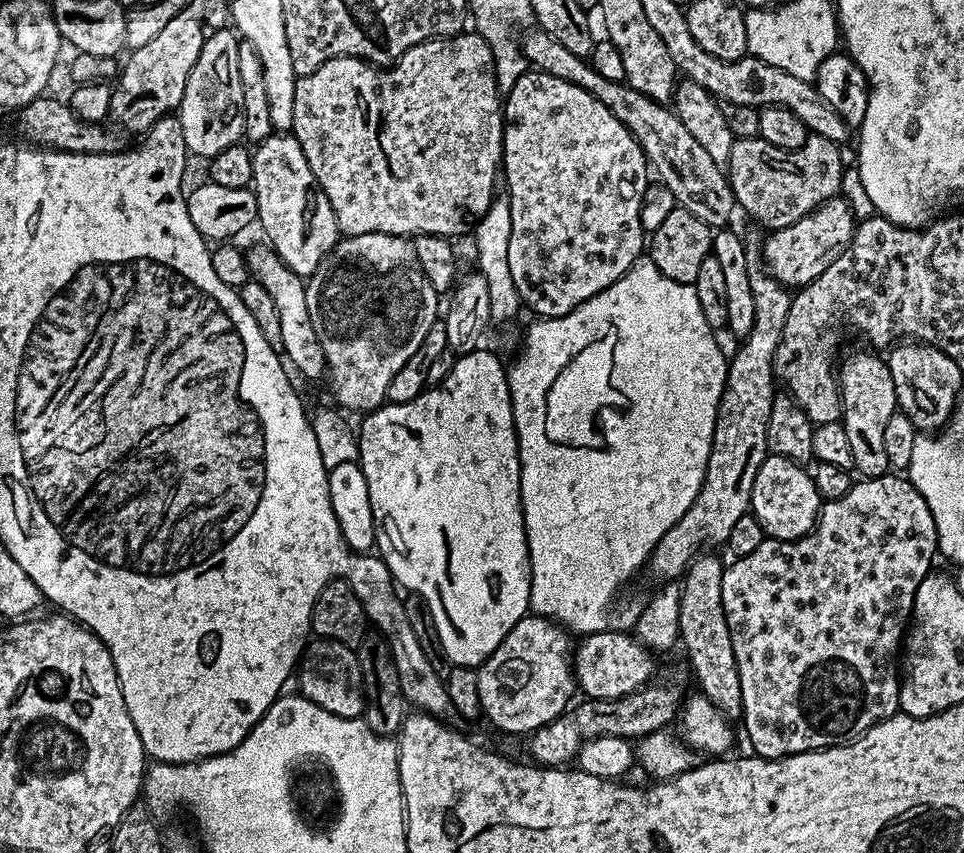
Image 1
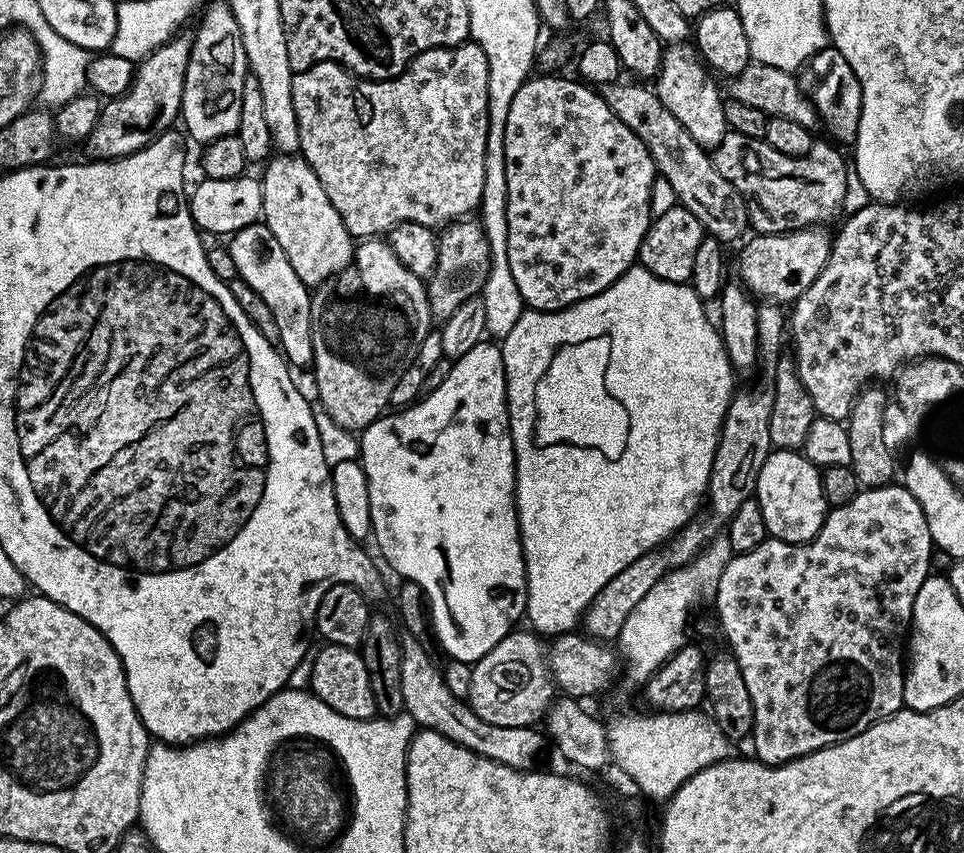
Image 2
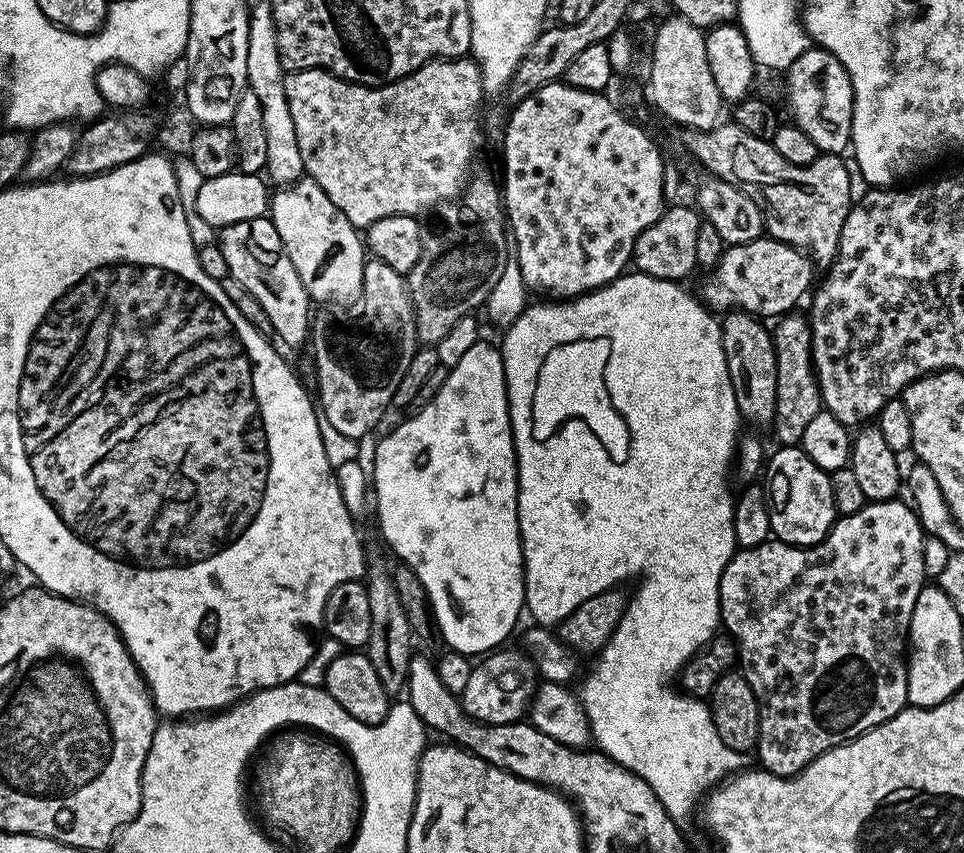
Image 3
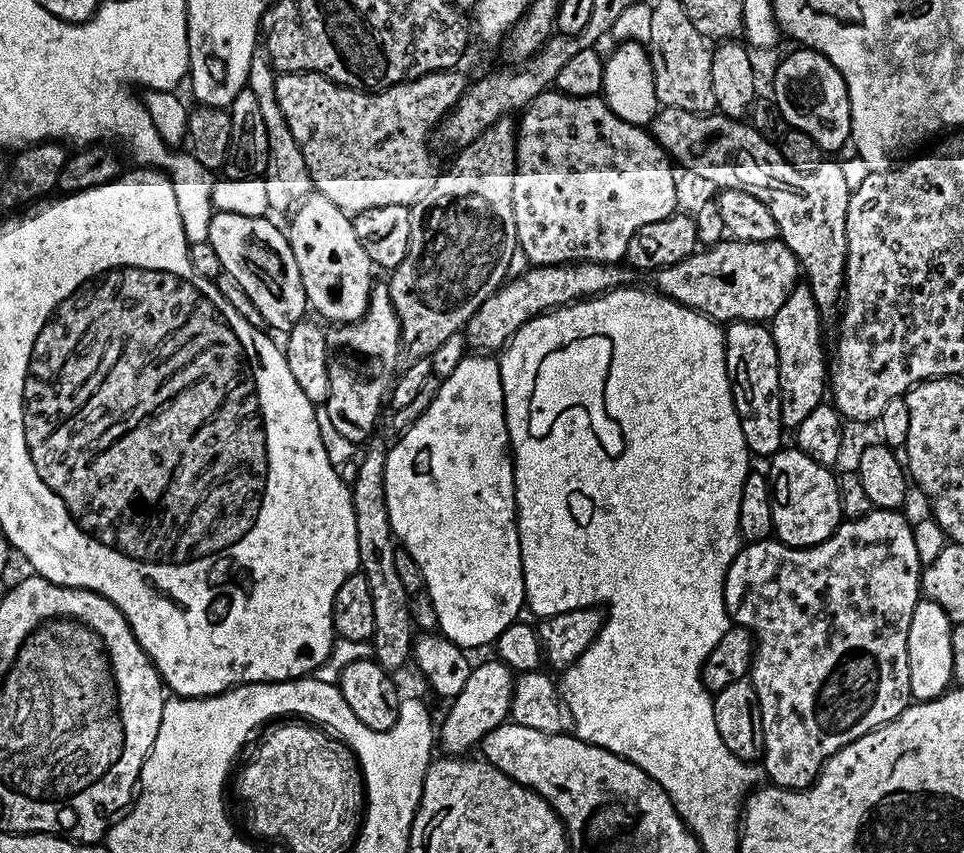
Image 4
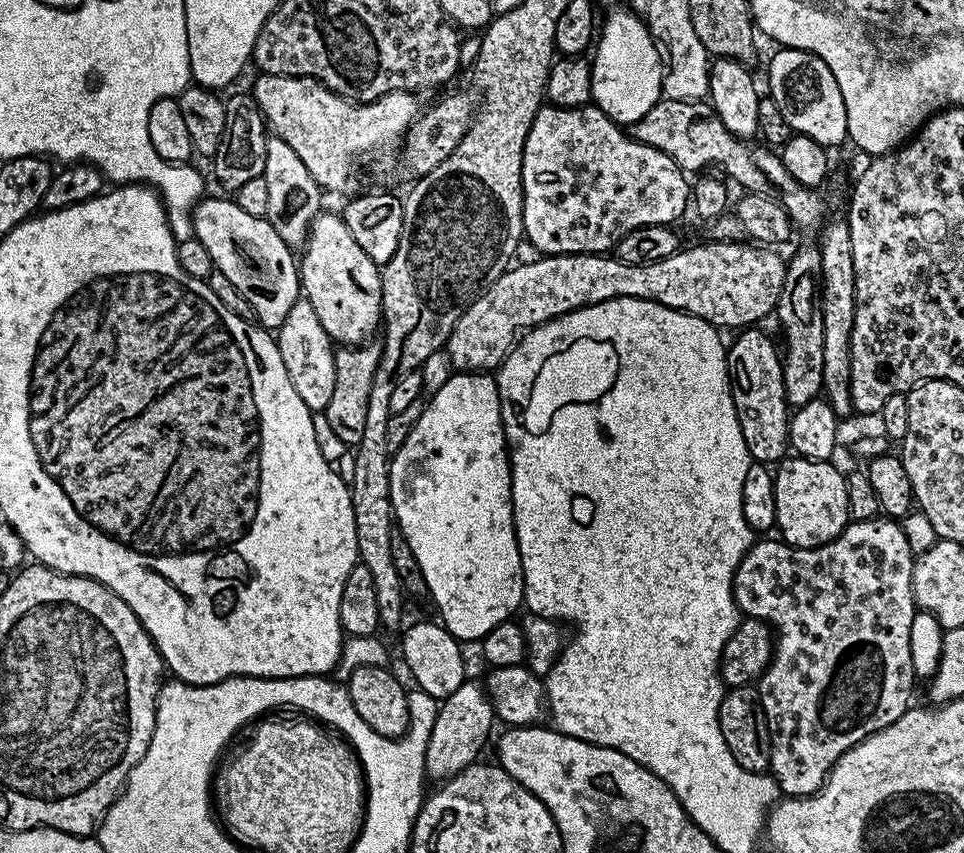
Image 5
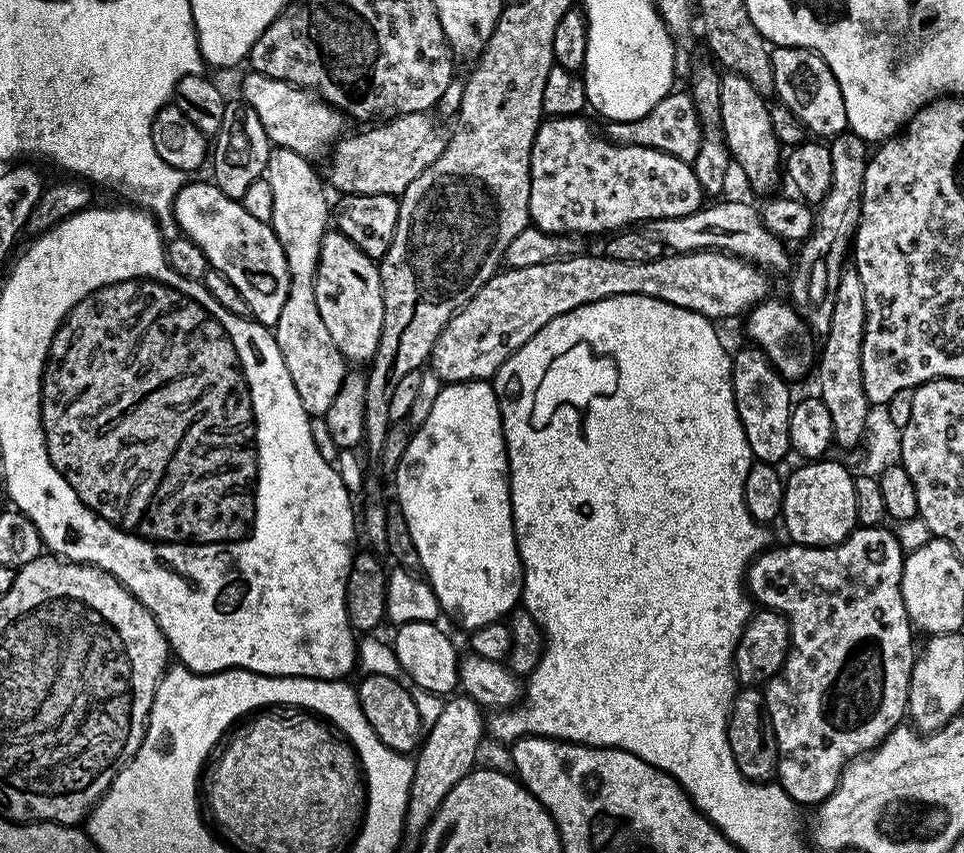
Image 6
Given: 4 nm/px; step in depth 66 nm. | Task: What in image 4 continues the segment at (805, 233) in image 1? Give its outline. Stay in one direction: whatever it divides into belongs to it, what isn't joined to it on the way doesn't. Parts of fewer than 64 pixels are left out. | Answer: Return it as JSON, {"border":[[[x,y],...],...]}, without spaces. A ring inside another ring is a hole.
{"border":[[[725,238],[719,244],[682,258],[682,262],[674,262],[674,266],[655,269],[654,276],[655,291],[661,296],[677,300],[682,306],[701,312],[711,320],[768,322],[782,310],[782,302],[786,302],[788,295],[796,289],[802,269],[796,255],[779,238],[766,242]]]}

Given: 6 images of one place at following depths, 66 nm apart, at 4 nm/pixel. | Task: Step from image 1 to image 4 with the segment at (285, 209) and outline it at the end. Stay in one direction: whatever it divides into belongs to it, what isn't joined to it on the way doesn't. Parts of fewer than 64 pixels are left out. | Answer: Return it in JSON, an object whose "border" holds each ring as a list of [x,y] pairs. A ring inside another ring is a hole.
{"border":[[[312,194],[292,214],[286,235],[294,250],[294,262],[298,262],[298,274],[302,274],[302,286],[311,311],[332,320],[328,322],[333,325],[362,318],[372,297],[374,265],[354,234],[349,213],[334,206],[330,198]]]}

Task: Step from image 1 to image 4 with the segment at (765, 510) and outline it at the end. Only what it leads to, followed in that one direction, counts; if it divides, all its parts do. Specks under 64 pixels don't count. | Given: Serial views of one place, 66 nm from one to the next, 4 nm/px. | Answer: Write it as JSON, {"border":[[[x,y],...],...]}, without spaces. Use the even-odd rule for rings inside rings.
{"border":[[[795,446],[781,447],[769,464],[772,465],[766,468],[766,475],[772,490],[775,539],[792,548],[813,548],[823,540],[829,540],[842,523],[837,477],[834,472],[832,476],[833,469],[814,462],[814,458]]]}

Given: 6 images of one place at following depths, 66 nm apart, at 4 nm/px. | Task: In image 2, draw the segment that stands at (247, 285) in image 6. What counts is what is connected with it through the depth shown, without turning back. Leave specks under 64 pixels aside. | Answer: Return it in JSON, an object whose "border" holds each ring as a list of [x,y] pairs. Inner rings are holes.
{"border":[[[257,222],[232,233],[226,246],[234,258],[239,279],[245,280],[258,293],[258,298],[270,306],[274,322],[278,322],[279,351],[293,369],[307,369],[312,363],[312,297],[309,285],[294,274],[294,266],[286,258],[286,250],[278,246],[278,238],[270,234],[268,225]]]}

